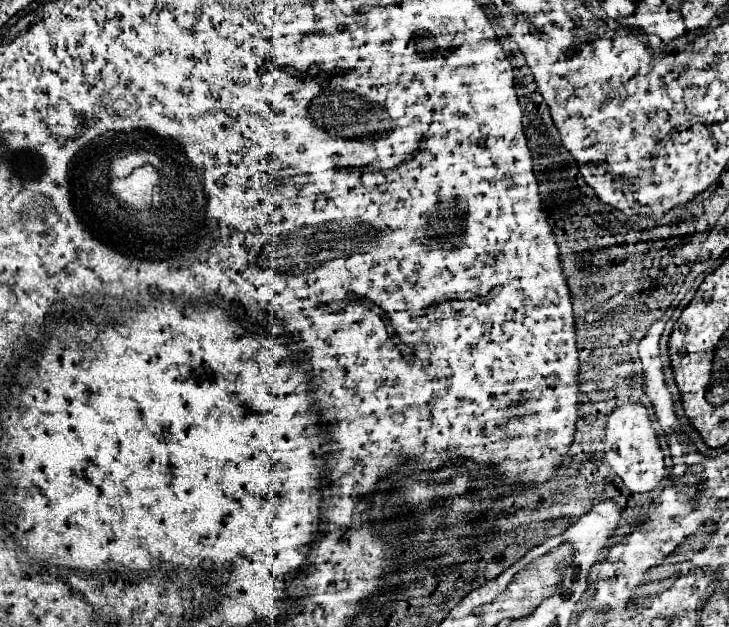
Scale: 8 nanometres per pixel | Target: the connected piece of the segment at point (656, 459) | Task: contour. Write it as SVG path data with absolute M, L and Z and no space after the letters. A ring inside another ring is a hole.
M642 402L618 406L608 414L605 437L605 460L610 468L624 480L632 492L652 492L666 476L666 460L660 440L654 432L648 408Z

